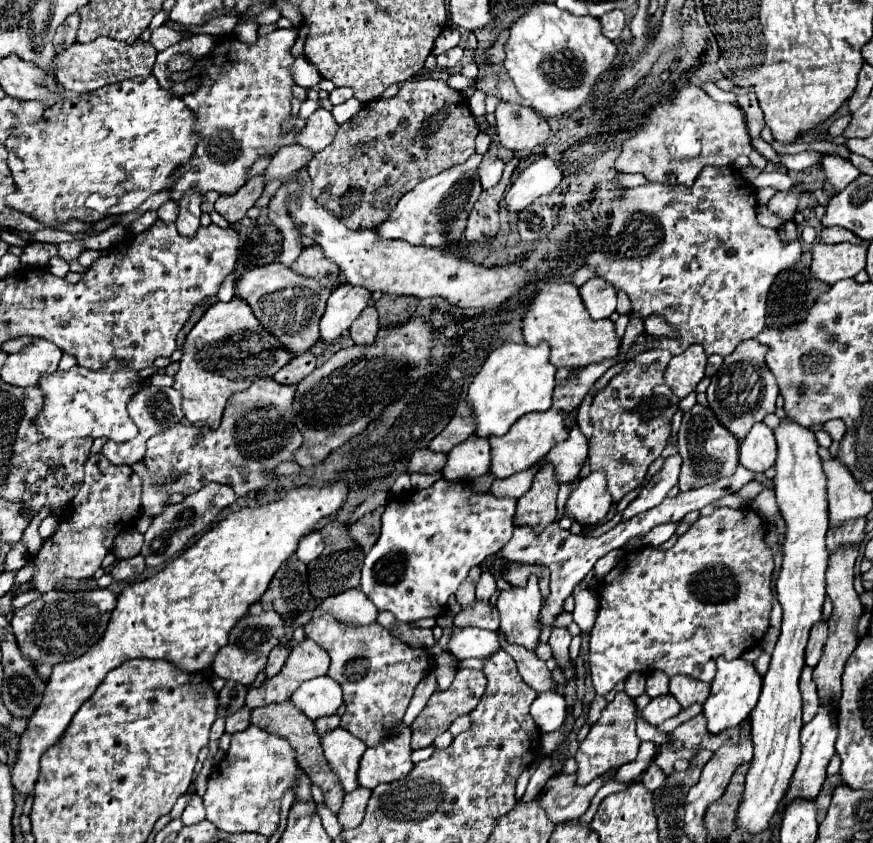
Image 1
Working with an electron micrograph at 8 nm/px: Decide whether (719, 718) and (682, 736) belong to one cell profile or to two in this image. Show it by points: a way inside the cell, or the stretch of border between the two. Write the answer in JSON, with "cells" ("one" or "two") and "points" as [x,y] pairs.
{"cells":"two","points":[[703,713],[705,719],[707,719],[708,730],[713,735],[727,731],[728,728],[739,726],[745,719],[749,719]]}

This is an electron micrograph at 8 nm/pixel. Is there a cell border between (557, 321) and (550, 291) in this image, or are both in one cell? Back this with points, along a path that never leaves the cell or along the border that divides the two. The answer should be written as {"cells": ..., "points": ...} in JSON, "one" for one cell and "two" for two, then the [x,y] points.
{"cells":"one","points":[[555,319]]}

